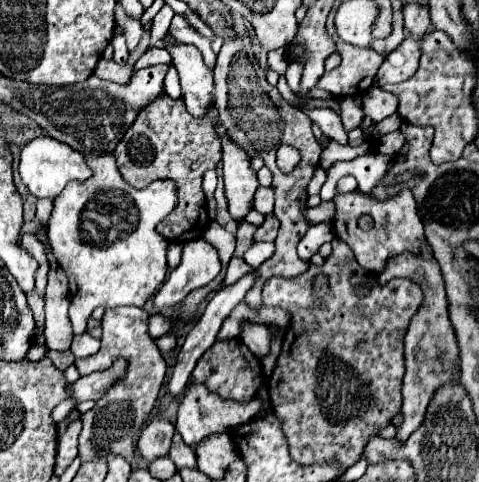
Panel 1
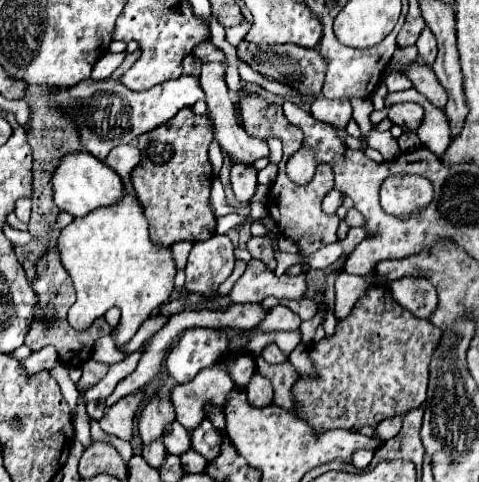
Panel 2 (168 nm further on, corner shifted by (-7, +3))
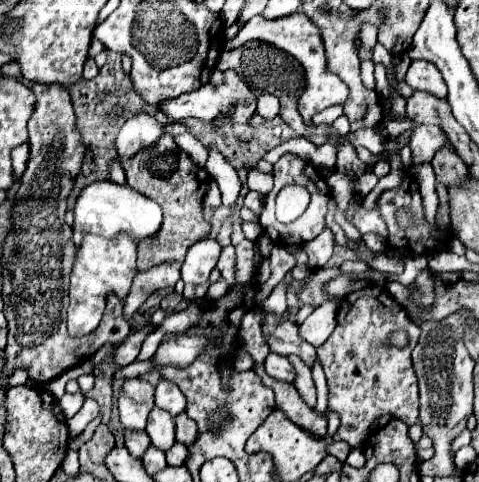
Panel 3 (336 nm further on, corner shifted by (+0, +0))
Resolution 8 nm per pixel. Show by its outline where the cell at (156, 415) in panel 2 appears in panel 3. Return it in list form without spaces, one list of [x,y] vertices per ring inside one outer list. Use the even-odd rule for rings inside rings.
[[[126,379],[118,397],[122,427],[132,431],[144,431],[152,407],[154,387],[144,379]]]

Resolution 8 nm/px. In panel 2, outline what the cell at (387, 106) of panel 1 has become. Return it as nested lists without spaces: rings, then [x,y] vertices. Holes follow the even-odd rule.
[[[403,102],[403,104],[393,104],[389,110],[389,120],[397,126],[401,126],[405,132],[417,132],[421,122],[423,122],[425,110],[423,106],[415,102]]]

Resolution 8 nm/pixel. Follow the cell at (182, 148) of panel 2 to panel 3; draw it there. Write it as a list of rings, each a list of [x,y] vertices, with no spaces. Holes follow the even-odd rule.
[[[182,121],[164,125],[164,133],[160,139],[152,145],[148,145],[144,151],[136,153],[132,159],[122,161],[122,167],[126,171],[126,183],[140,191],[144,197],[156,201],[164,211],[164,221],[160,225],[160,231],[152,235],[150,239],[140,241],[138,245],[138,271],[148,271],[154,265],[160,265],[164,261],[184,261],[184,255],[188,247],[210,233],[210,225],[202,217],[202,199],[208,191],[210,175],[204,167],[196,165],[190,155],[180,149],[174,141],[176,135],[186,133],[188,127]]]

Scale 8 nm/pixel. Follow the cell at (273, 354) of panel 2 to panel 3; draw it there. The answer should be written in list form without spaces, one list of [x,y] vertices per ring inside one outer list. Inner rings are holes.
[[[270,351],[266,357],[266,373],[274,379],[294,383],[294,369],[292,369],[290,361],[284,355],[278,355],[274,351]]]

